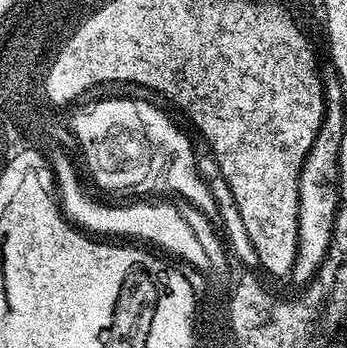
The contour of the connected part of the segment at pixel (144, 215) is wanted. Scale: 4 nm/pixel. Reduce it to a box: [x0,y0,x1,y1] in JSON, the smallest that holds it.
[53,156,210,270]

